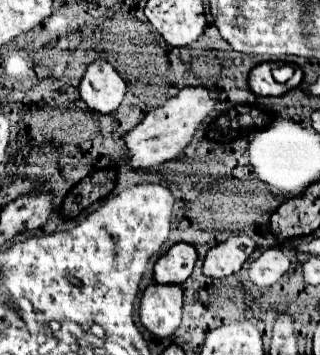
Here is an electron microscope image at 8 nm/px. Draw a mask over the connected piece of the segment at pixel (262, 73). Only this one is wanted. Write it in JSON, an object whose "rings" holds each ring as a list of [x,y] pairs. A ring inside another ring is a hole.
{"rings":[[[262,62],[262,64],[258,64],[256,68],[252,68],[250,78],[248,78],[250,90],[252,90],[254,94],[258,94],[258,96],[282,96],[284,92],[296,88],[296,86],[302,82],[304,72],[302,72],[302,68],[298,68],[298,66],[296,66],[294,76],[292,76],[288,82],[284,82],[284,84],[276,82],[276,78],[272,76],[272,70],[278,68],[278,66],[282,66],[282,62]]]}

